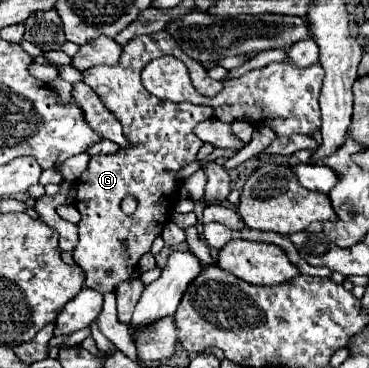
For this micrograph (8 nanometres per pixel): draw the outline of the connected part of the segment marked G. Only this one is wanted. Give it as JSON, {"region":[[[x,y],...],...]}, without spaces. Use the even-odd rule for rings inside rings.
{"region":[[[164,30],[156,32],[154,36],[136,36],[136,38],[132,38],[122,48],[120,60],[114,66],[94,66],[94,68],[82,72],[84,82],[100,96],[104,106],[122,122],[124,134],[128,136],[128,140],[134,142],[132,148],[122,148],[122,150],[118,150],[112,156],[92,156],[88,170],[76,182],[78,196],[76,196],[74,206],[82,214],[82,220],[78,224],[78,228],[80,228],[80,242],[74,248],[72,256],[74,256],[76,266],[80,266],[82,272],[86,274],[86,282],[84,282],[86,288],[98,290],[102,294],[104,292],[114,292],[116,284],[120,284],[122,280],[130,278],[130,274],[134,272],[140,256],[146,254],[150,250],[154,238],[160,236],[160,232],[164,228],[164,222],[170,220],[170,208],[172,208],[172,202],[174,202],[174,198],[178,194],[178,188],[180,188],[180,182],[176,180],[176,172],[182,166],[194,162],[196,152],[202,146],[200,138],[196,138],[196,134],[194,134],[194,128],[196,128],[196,124],[200,124],[200,122],[204,122],[204,120],[214,116],[212,108],[208,108],[208,106],[194,106],[192,102],[178,102],[176,104],[176,102],[168,102],[168,100],[162,100],[162,98],[156,98],[156,96],[148,94],[148,90],[140,82],[140,72],[144,70],[144,66],[150,60],[160,58],[160,56],[174,56],[174,58],[182,60],[186,64],[188,72],[190,72],[192,86],[196,88],[198,94],[212,98],[214,94],[220,92],[222,82],[212,80],[206,74],[206,68],[200,62],[188,58],[180,50],[180,46],[176,46],[176,42],[172,42],[172,38],[168,38],[168,34],[164,34]],[[126,194],[132,194],[138,200],[138,208],[130,216],[126,216],[122,212],[122,208],[120,208],[120,202],[122,202],[122,198]]]}

